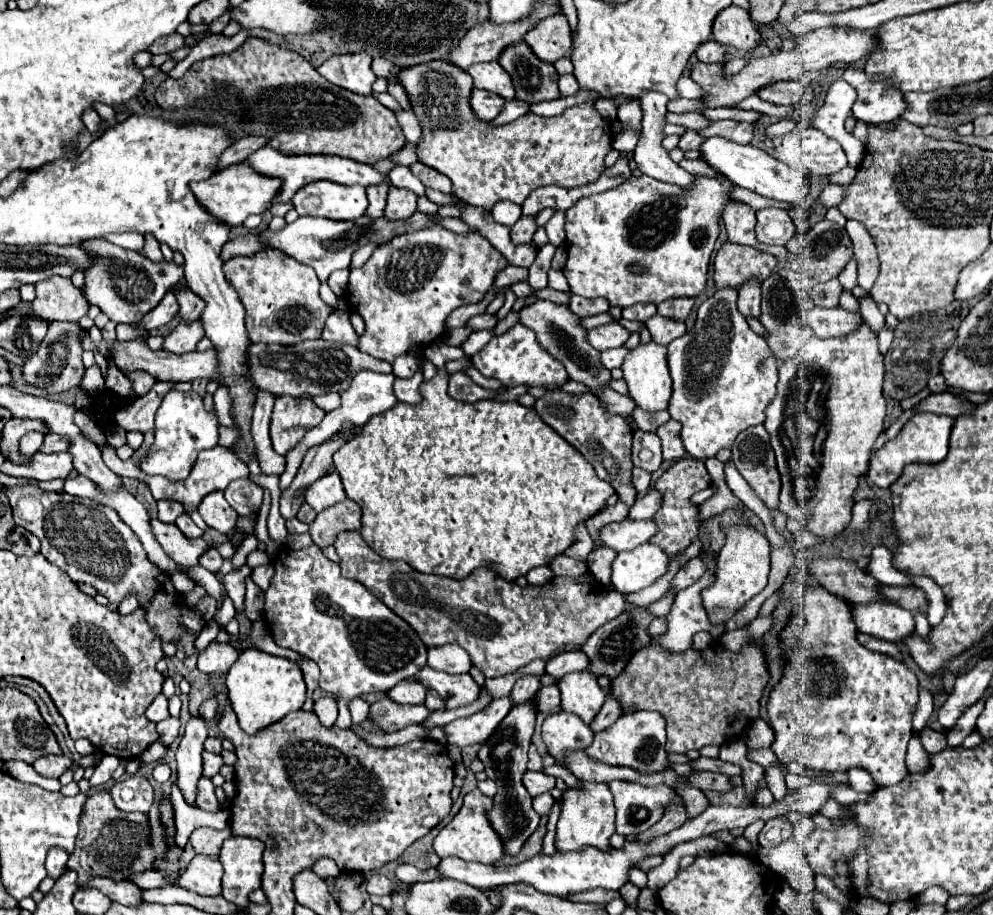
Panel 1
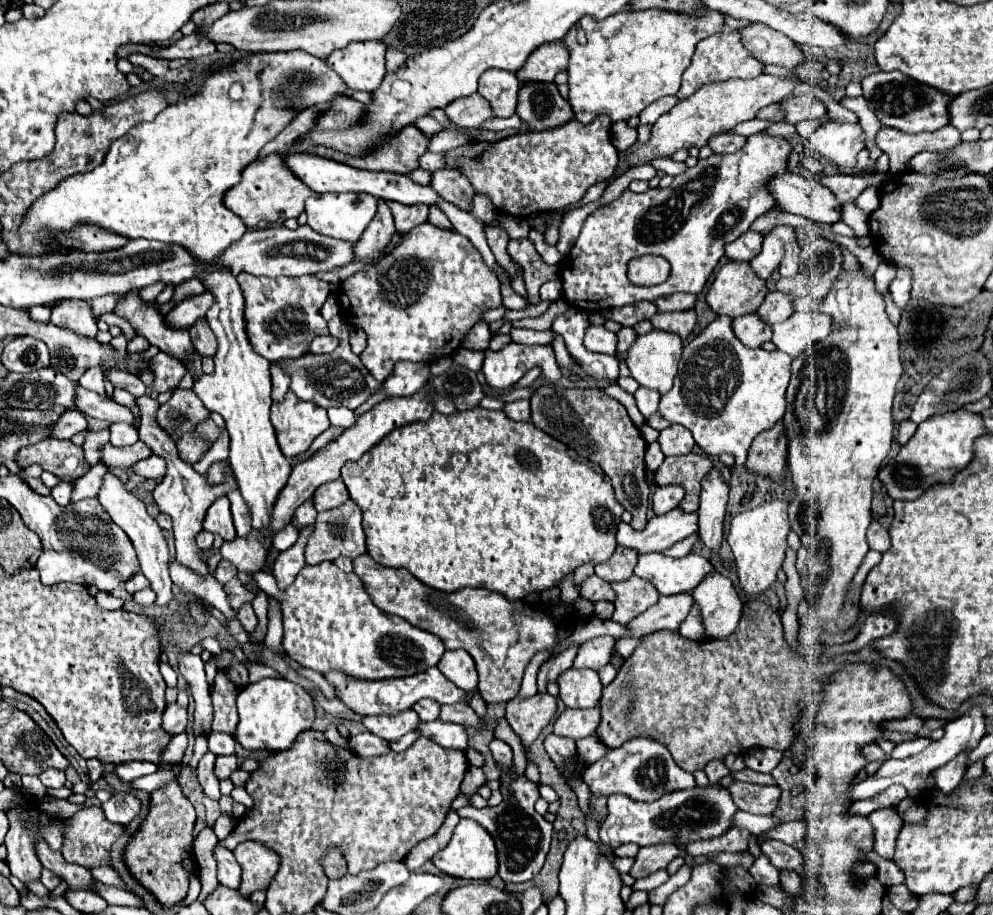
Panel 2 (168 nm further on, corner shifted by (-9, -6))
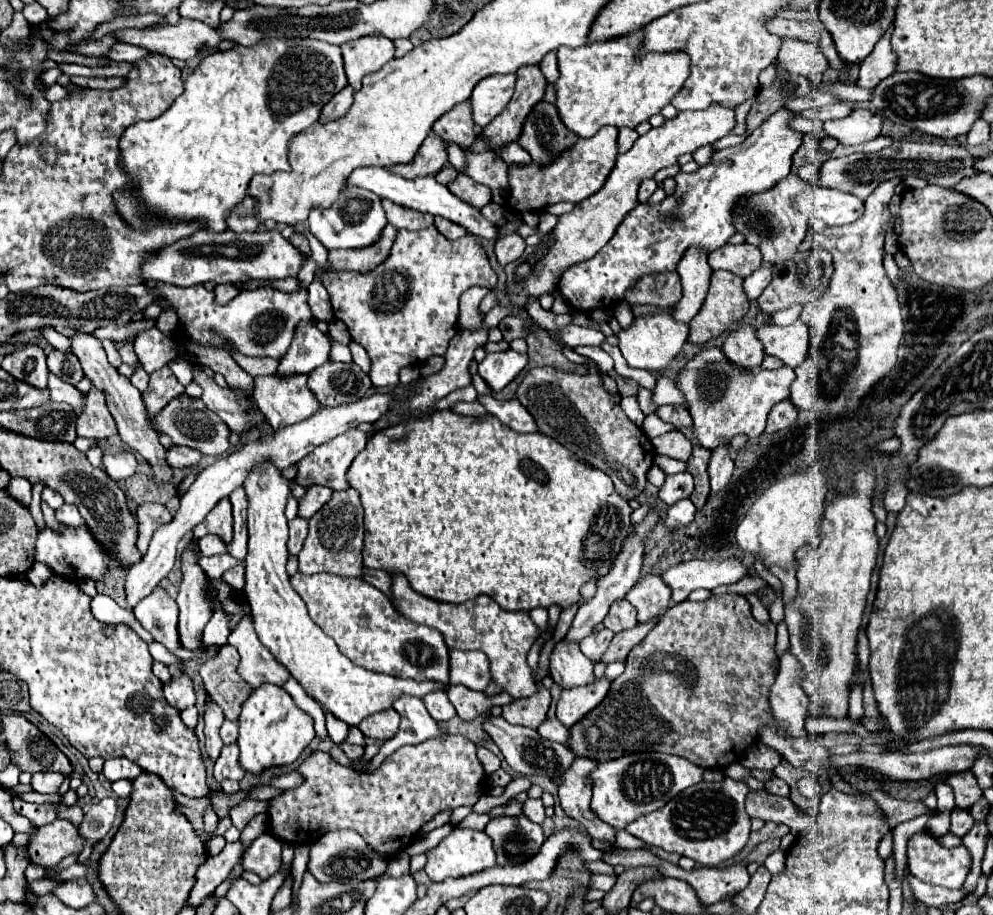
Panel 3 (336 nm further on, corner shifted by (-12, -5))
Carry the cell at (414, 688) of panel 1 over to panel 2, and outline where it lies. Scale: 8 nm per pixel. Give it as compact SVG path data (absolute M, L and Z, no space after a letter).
M421 699L413 705L413 709L417 711L419 719L421 721L435 721L439 717L439 711L441 711L441 705L433 699Z

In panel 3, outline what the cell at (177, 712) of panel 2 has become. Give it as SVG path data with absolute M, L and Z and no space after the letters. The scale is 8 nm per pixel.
M180 674L178 678L172 678L170 684L164 684L164 698L168 700L170 706L176 706L178 710L194 706L196 696L194 696L192 680L184 674Z

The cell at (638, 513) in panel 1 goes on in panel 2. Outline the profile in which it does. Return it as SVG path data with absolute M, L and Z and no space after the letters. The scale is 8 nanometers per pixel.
M681 485L657 487L655 493L653 493L653 511L655 511L655 515L665 515L667 511L679 507L683 497L685 497L685 489Z

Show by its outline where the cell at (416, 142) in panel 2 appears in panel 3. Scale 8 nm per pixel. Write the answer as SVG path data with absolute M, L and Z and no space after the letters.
M428 136L422 142L422 146L416 152L416 158L412 162L394 164L394 166L388 166L388 170L402 178L418 178L418 176L436 174L440 168L444 168L446 162L448 162L448 154L446 154L444 140L440 140L440 136L434 136L434 138Z

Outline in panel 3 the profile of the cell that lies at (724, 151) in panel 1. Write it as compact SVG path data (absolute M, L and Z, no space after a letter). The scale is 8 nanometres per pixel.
M812 186L794 198L794 206L810 218L820 218L826 226L852 224L864 212L864 202L852 194L844 194L832 188Z

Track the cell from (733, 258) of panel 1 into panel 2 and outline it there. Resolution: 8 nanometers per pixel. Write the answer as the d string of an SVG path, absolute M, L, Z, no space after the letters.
M725 263L707 293L707 305L717 315L741 317L755 313L767 295L765 281L759 279L749 263Z

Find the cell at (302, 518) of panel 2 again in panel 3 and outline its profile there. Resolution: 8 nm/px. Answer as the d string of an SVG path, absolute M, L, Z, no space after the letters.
M294 518L288 522L290 528L290 540L288 540L288 552L298 554L302 550L302 544L308 536L308 520L306 518Z

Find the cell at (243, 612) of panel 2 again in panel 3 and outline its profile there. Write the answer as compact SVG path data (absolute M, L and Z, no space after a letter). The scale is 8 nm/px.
M244 614L244 618L236 624L236 630L232 630L232 634L228 636L228 644L232 644L240 652L238 674L252 688L264 682L282 686L288 680L288 668L280 664L260 642L252 626L252 614Z

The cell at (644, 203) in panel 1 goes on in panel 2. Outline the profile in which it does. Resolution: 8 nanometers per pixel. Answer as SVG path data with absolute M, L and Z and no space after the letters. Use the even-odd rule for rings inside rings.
M755 133L747 137L745 147L731 155L715 153L707 159L699 159L693 169L687 169L685 173L673 177L673 183L667 189L649 189L645 193L623 191L623 195L611 205L597 209L585 219L579 239L571 247L569 255L561 259L563 299L587 313L633 305L639 301L653 301L657 297L667 297L679 291L699 293L707 277L713 273L717 261L723 257L725 245L741 237L759 215L767 213L775 205L773 195L769 195L767 183L775 175L783 175L787 171L789 153L791 145L787 143L787 139L767 133ZM641 255L659 255L669 261L671 273L665 283L651 287L631 287L631 281L627 279L627 265L633 257Z

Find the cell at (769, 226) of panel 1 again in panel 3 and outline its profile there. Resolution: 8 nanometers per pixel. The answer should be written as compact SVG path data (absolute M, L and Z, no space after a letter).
M764 262L764 264L760 266L760 270L754 270L754 272L744 280L744 292L746 292L746 296L748 296L750 300L756 300L756 298L762 294L762 290L770 284L770 280L772 280L772 264Z

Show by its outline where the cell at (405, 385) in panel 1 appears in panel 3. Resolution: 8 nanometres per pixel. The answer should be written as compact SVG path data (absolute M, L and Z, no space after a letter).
M456 402L450 410L462 416L482 416L486 412L486 408L480 402Z

